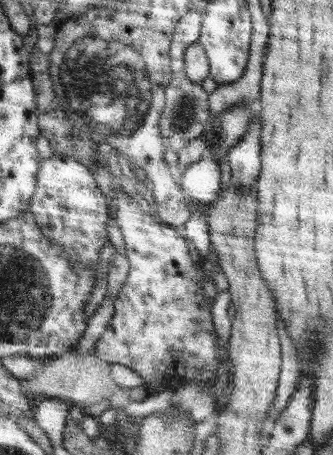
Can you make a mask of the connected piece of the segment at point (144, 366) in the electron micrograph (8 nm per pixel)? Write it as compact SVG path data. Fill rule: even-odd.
M95 162L93 175L97 185L100 185L116 207L115 221L125 240L126 256L130 265L127 280L114 301L113 318L95 345L95 355L109 364L125 365L143 379L145 387L154 387L160 391L174 390L180 386L203 389L203 384L211 382L214 388L210 393L216 399L216 408L224 407L232 393L230 383L227 383L227 378L231 375L231 369L227 368L231 368L231 363L228 354L218 358L220 355L217 354L215 343L217 335L213 325L212 306L206 305L203 295L205 278L210 277L210 280L214 281L212 275L205 275L206 264L198 266L194 262L182 230L165 226L153 212L145 213L137 199L130 198L122 186L120 189L114 188L113 173L107 166Z

